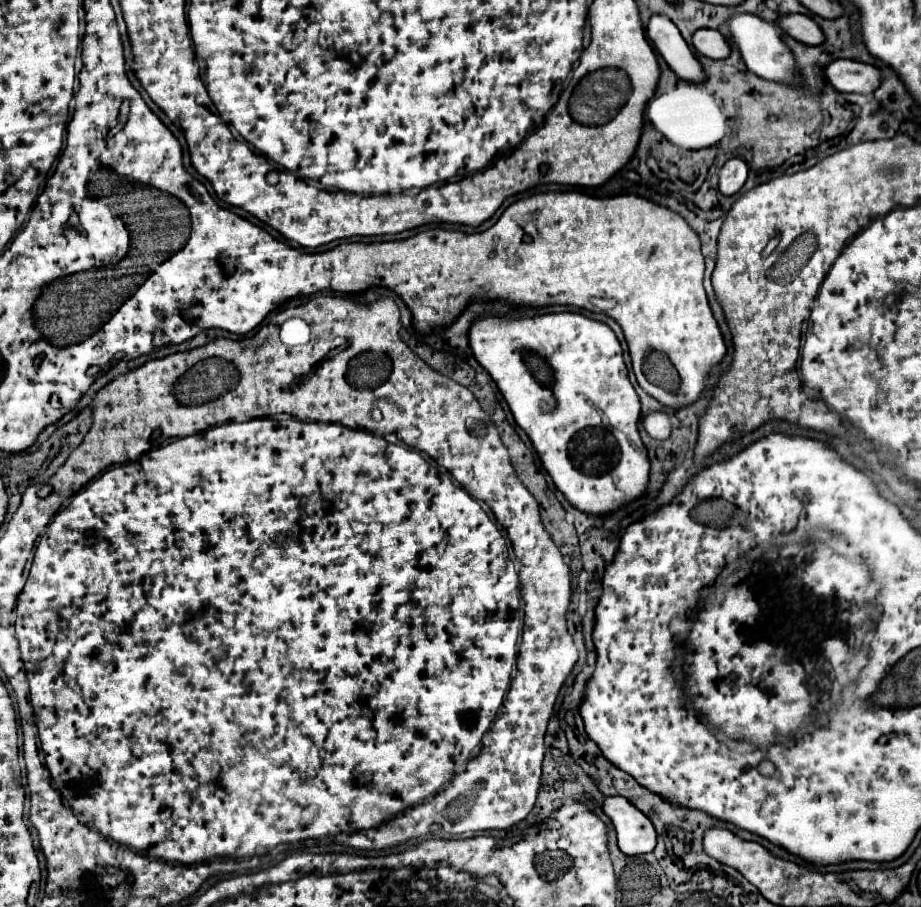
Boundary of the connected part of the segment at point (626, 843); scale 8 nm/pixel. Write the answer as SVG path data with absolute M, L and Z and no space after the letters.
M607 797L603 811L613 821L619 849L625 855L643 855L655 849L657 833L653 823L625 797Z

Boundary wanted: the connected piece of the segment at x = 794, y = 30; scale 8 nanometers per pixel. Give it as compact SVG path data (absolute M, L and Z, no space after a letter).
M785 15L777 23L785 33L789 33L793 39L805 43L805 45L821 45L825 41L825 35L821 27L807 15Z

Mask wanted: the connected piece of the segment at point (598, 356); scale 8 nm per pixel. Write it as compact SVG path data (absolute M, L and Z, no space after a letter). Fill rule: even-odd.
M579 313L531 319L477 319L469 331L475 359L497 383L517 425L529 435L543 467L573 507L605 515L637 499L649 481L649 457L639 437L639 397L627 377L621 345L601 321ZM525 351L551 361L555 385L539 387L527 373Z

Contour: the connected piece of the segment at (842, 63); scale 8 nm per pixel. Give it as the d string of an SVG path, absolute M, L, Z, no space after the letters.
M837 59L825 67L825 75L829 83L843 93L873 93L881 85L881 73L875 65Z

